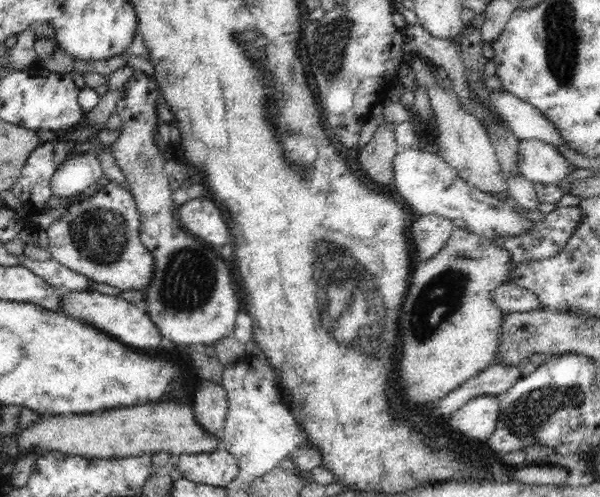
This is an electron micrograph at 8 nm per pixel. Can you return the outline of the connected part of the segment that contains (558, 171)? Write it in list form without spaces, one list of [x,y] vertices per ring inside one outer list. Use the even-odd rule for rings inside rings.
[[[538,139],[520,140],[516,166],[520,175],[531,183],[562,186],[568,183],[575,170],[555,146]]]

